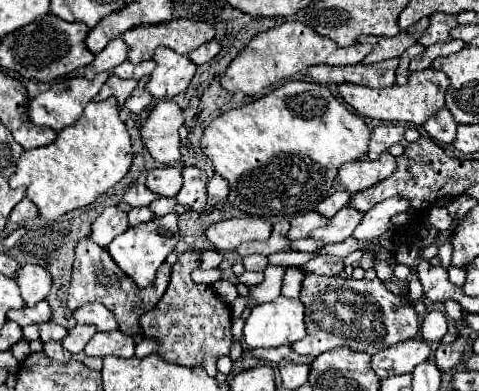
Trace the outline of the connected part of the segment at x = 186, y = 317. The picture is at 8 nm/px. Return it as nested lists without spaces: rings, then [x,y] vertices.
[[[184,251],[178,255],[178,261],[172,265],[172,275],[164,297],[154,309],[140,317],[140,327],[144,339],[158,341],[158,355],[168,363],[180,365],[204,365],[208,375],[216,375],[216,361],[230,353],[232,345],[232,317],[230,307],[212,291],[210,285],[194,283],[190,273],[200,267],[202,251]]]

